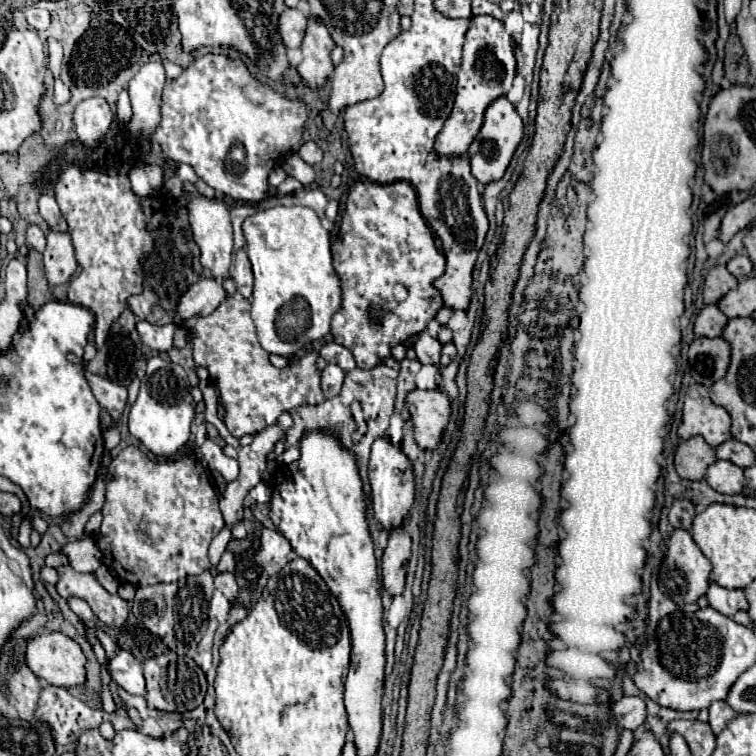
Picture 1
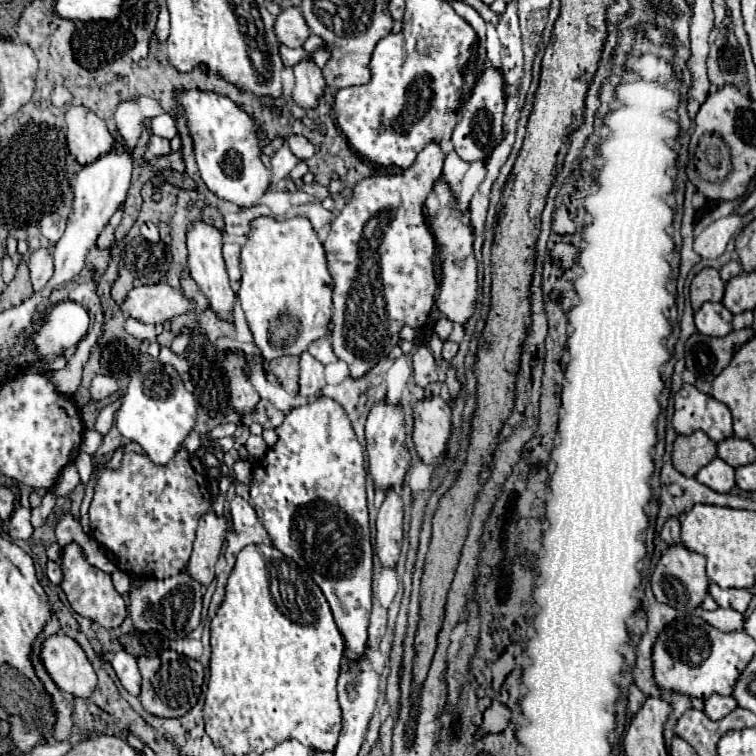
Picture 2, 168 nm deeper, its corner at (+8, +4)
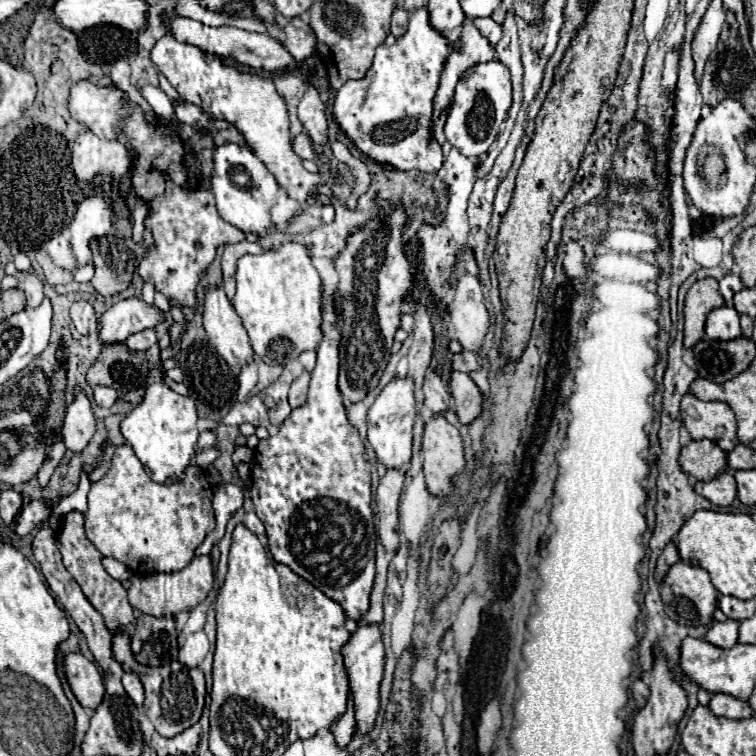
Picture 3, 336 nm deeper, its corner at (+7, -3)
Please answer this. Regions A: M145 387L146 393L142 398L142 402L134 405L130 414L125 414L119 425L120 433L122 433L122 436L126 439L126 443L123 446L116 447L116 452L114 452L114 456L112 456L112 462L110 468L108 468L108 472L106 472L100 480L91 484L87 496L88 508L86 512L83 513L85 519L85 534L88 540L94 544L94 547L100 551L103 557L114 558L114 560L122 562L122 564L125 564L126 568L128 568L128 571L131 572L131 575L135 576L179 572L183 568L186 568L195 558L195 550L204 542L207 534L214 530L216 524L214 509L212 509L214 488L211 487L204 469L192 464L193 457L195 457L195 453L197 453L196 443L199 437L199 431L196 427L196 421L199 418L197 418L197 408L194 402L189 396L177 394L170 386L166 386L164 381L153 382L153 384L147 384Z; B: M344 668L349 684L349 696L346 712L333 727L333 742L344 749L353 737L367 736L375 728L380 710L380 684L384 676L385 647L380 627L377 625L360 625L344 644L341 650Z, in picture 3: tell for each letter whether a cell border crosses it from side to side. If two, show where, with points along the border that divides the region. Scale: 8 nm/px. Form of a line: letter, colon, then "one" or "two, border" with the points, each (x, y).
A: two, border (126, 443), (157, 482), (177, 481), (191, 464)
B: two, border (350, 694), (353, 705), (354, 735)

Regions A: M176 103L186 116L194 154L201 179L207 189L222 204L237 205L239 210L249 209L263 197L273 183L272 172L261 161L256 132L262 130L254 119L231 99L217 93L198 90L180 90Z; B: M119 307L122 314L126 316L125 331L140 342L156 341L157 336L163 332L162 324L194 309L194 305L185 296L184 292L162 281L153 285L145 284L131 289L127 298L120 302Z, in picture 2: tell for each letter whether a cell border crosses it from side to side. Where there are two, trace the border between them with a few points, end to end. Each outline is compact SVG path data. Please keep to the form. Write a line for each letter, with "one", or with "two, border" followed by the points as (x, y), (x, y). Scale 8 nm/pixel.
A: one
B: two, border (126, 318), (131, 317), (142, 322), (161, 324)

